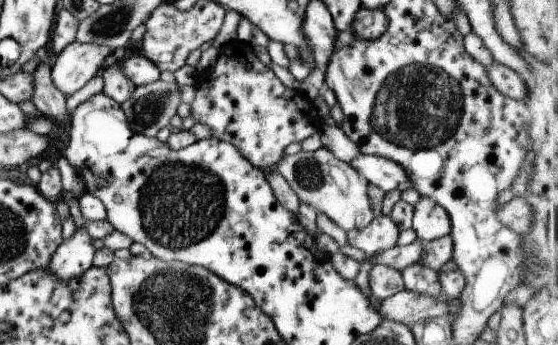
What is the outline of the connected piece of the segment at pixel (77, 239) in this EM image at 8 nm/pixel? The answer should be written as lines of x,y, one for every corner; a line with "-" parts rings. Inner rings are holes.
81,227
67,237
57,247
48,265
51,279
57,277
59,281
77,279
93,266
93,257
97,252
91,243
92,237
85,227

